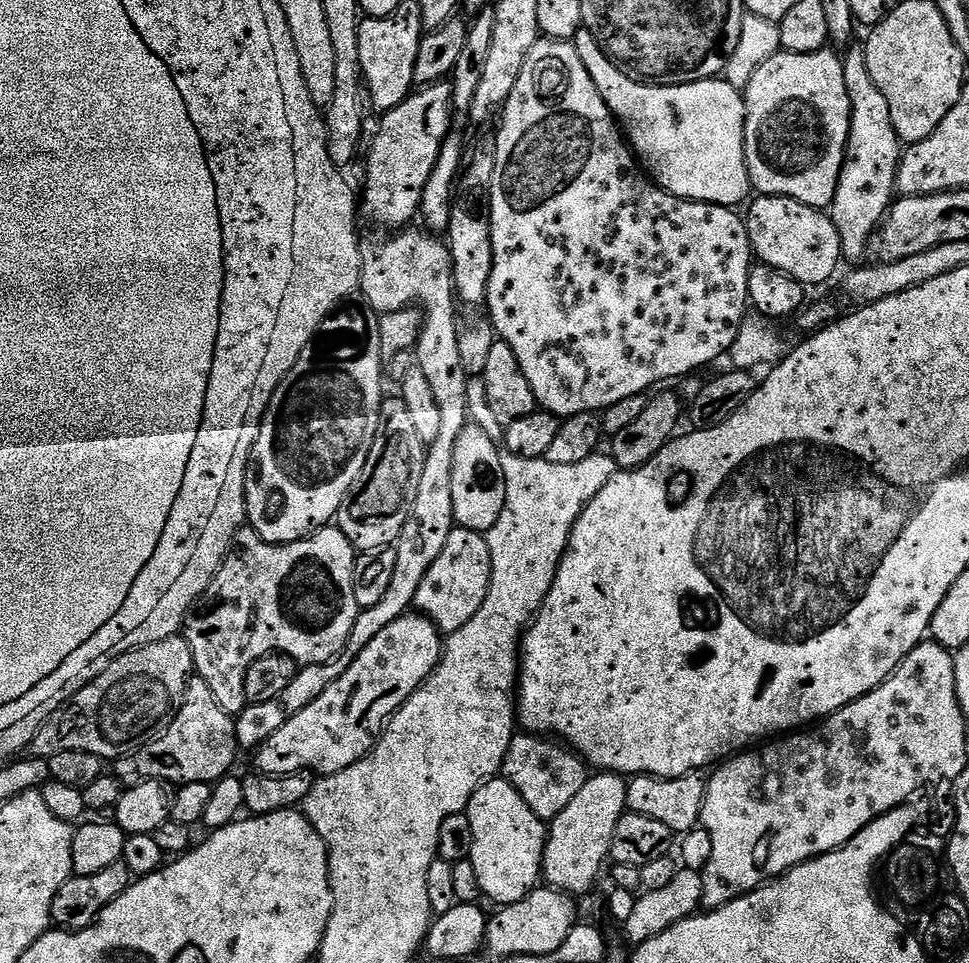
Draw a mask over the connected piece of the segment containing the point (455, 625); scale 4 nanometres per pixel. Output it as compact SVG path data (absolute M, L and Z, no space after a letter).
M453 528L450 538L446 538L442 554L438 554L434 566L430 566L426 578L422 578L422 586L418 586L414 594L415 611L427 616L441 633L451 634L462 630L462 626L466 626L466 622L478 614L482 602L486 602L491 569L487 535L469 528Z

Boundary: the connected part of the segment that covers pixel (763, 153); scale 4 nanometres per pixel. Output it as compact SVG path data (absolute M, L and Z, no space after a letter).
M780 50L758 67L742 95L744 161L748 167L751 187L762 196L789 196L811 208L831 209L848 149L852 121L843 59L832 50L810 54Z

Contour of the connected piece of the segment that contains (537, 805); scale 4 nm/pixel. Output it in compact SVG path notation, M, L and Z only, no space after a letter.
M540 734L520 735L513 735L510 750L506 750L503 779L508 780L518 794L522 794L522 802L534 810L539 820L550 822L562 814L562 810L566 810L566 806L570 806L570 801L577 796L578 790L586 786L590 775L589 765L571 747L555 739Z

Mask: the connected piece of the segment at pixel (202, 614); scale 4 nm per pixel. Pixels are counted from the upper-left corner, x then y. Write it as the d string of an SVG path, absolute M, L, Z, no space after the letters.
M251 526L239 528L232 539L232 551L220 563L214 582L192 605L184 620L182 635L190 646L195 675L210 686L214 702L230 717L239 716L246 703L246 670L258 658L269 654L289 656L297 665L326 664L344 651L361 612L354 602L354 562L358 550L338 526L325 526L289 544L267 544Z

